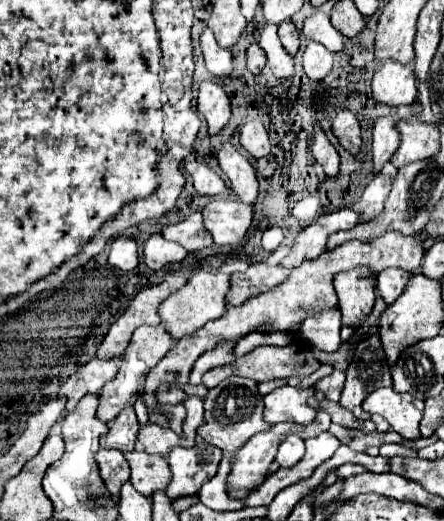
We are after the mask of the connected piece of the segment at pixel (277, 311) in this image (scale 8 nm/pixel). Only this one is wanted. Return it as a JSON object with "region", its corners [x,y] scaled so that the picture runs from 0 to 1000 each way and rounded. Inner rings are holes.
{"region":[[[876,443],[872,451],[849,455],[836,466],[782,463],[768,474],[759,474],[755,482],[736,482],[714,497],[682,501],[673,512],[664,512],[655,520],[655,528],[633,547],[552,578],[547,585],[534,585],[534,589],[520,585],[498,612],[475,616],[453,635],[444,635],[444,647],[426,643],[426,647],[403,651],[390,662],[390,670],[358,693],[358,701],[336,712],[327,758],[340,758],[340,766],[345,766],[345,754],[354,750],[358,735],[367,735],[367,731],[394,731],[403,739],[417,739],[426,731],[426,716],[430,716],[439,689],[453,678],[480,670],[498,655],[538,655],[543,647],[561,643],[565,635],[574,635],[592,620],[610,624],[606,639],[651,635],[664,624],[673,624],[678,616],[687,616],[687,608],[696,608],[696,601],[718,601],[723,593],[759,589],[759,562],[750,551],[750,532],[768,520],[786,520],[786,516],[827,509],[827,516],[840,524],[840,532],[849,532],[849,524],[858,524],[863,516],[876,516],[876,512],[899,512],[899,516],[912,516],[921,524],[935,524],[948,512],[944,509],[948,497],[953,497],[953,474],[948,474],[948,466],[935,466],[930,451],[912,455],[903,447]]]}

